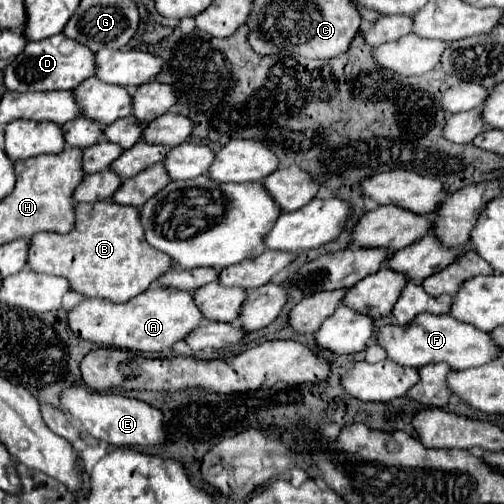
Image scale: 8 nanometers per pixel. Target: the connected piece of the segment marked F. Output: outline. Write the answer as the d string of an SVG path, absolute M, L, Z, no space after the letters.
M420 313L410 325L384 325L378 335L378 345L386 349L388 359L406 367L424 367L428 363L446 363L460 371L466 367L480 367L486 361L494 361L500 355L500 347L492 337L474 325L462 323L450 315L426 315Z

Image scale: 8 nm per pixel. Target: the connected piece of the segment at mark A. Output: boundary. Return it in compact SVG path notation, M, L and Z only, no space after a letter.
M154 287L146 293L134 297L128 303L112 303L108 299L84 299L68 315L72 331L92 343L118 347L118 349L136 349L136 351L164 351L174 343L184 341L194 329L204 321L194 293L170 287Z

